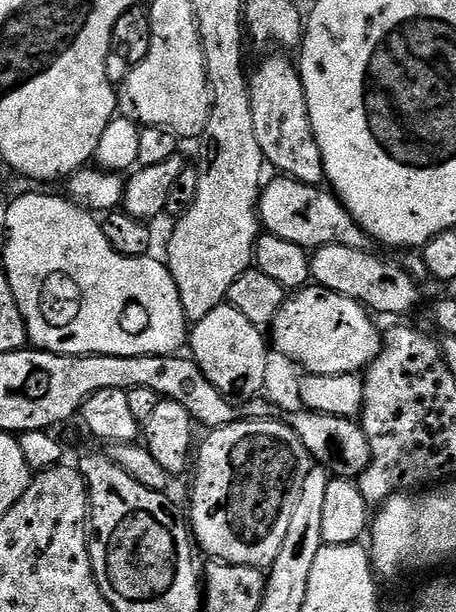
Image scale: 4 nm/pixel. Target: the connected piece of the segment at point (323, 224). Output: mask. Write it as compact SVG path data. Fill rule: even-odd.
M269 178L260 193L258 214L261 228L267 234L309 249L346 245L346 249L373 250L373 239L361 229L358 221L354 221L354 217L350 217L331 190L315 183L300 183L297 179L275 178Z

